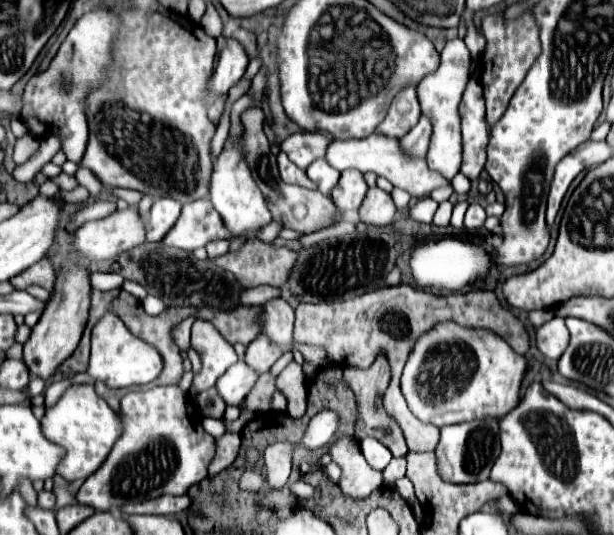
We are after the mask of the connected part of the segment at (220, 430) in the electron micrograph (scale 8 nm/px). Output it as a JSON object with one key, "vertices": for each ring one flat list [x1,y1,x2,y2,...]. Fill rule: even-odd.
{"vertices":[[211,417,203,419,203,429,205,429,205,433,209,433,213,437,221,437,225,433,223,421,217,421,217,419,211,419]]}

